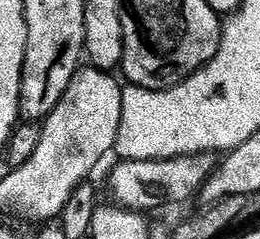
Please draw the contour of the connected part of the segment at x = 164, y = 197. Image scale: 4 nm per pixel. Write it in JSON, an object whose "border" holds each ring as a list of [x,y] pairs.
{"border":[[[212,153],[198,156],[175,156],[172,160],[119,160],[111,172],[111,196],[116,205],[128,212],[152,214],[170,204],[183,204],[200,195],[203,185],[215,171],[217,160]]]}

